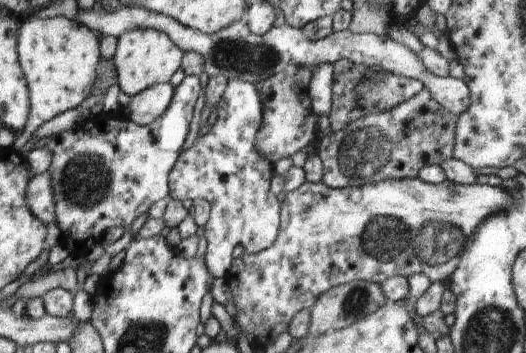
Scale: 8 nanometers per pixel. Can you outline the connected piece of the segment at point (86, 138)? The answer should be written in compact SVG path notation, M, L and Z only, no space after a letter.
M187 75L175 87L167 110L149 125L138 125L123 115L109 113L101 119L82 120L74 130L49 137L46 147L52 153L48 173L54 196L55 223L61 231L61 242L71 255L85 258L96 244L101 244L106 230L119 226L129 228L137 216L148 212L157 200L166 198L169 194L169 173L185 142L193 107L201 90L198 76Z

